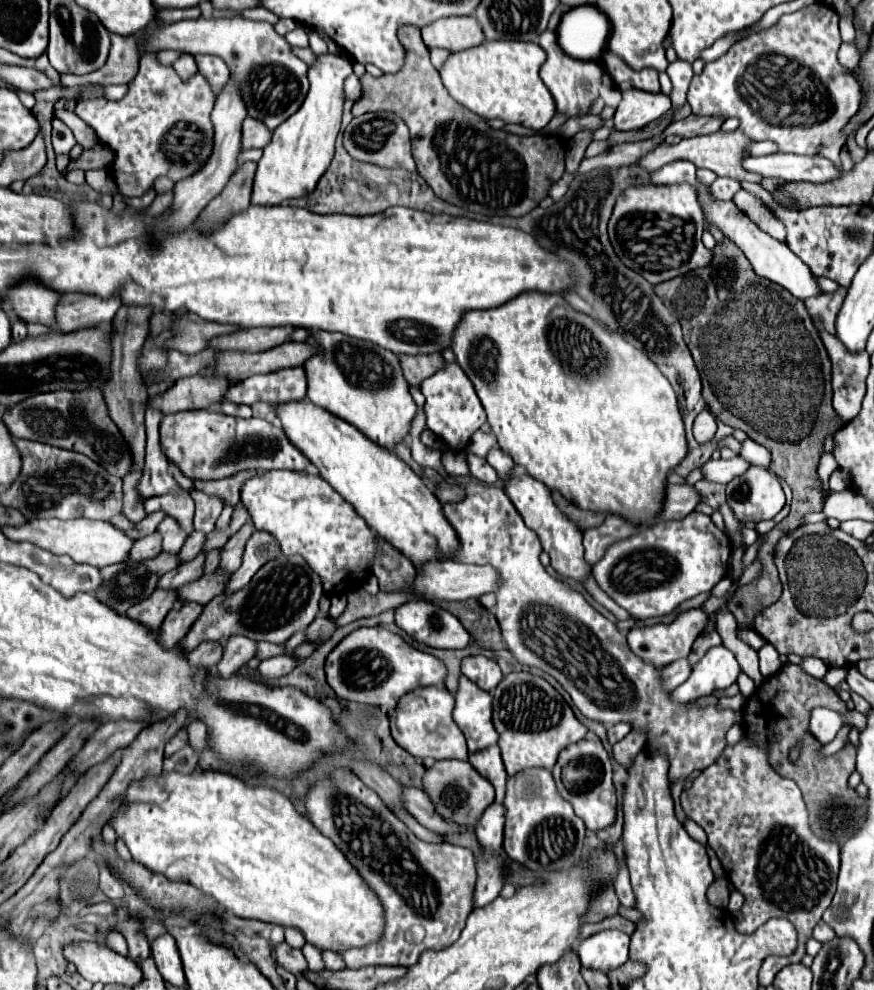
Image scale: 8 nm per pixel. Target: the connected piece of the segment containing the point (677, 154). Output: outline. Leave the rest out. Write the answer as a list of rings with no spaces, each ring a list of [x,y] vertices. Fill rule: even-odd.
[[[740,129],[732,131],[732,133],[722,133],[716,131],[712,135],[702,135],[702,137],[694,137],[694,139],[682,139],[678,145],[658,145],[656,149],[652,149],[648,155],[644,155],[638,165],[648,169],[648,171],[656,171],[662,165],[670,163],[670,161],[678,161],[678,159],[686,159],[692,161],[698,169],[710,169],[714,171],[718,177],[730,177],[736,181],[760,181],[762,177],[756,177],[756,173],[744,173],[744,169],[740,169],[740,161],[746,155],[746,145],[750,145],[752,141],[748,137],[744,137],[744,133],[740,133]]]

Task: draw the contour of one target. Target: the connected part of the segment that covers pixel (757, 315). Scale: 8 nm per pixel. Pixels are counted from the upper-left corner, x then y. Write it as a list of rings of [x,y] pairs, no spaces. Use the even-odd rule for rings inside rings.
[[[732,241],[716,245],[714,263],[708,269],[696,269],[664,281],[654,291],[682,319],[684,341],[696,361],[702,377],[702,395],[712,413],[722,423],[742,429],[750,439],[764,445],[772,453],[770,471],[782,477],[794,493],[790,515],[760,537],[756,559],[762,563],[762,573],[748,585],[742,585],[728,601],[738,625],[750,627],[758,609],[768,607],[782,593],[772,561],[778,537],[796,529],[804,513],[822,511],[824,505],[816,467],[828,429],[840,427],[840,419],[832,409],[832,361],[804,301],[792,297],[784,287],[758,277]],[[728,303],[730,313],[722,313]],[[742,315],[746,315],[746,329],[738,327]]]

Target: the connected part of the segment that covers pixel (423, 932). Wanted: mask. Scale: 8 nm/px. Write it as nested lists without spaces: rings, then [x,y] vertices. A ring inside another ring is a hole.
[[[338,767],[322,773],[306,791],[306,813],[310,823],[326,835],[356,867],[368,887],[380,899],[384,909],[384,933],[378,941],[360,949],[346,949],[340,953],[348,969],[362,969],[370,965],[404,965],[410,967],[418,961],[424,949],[446,949],[464,929],[466,917],[472,911],[472,889],[476,885],[476,863],[470,849],[448,843],[426,843],[418,839],[352,771]]]

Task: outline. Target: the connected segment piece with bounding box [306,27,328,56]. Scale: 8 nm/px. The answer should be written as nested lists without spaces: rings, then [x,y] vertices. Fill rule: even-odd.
[[[306,27],[306,32],[309,37],[309,46],[314,52],[314,54],[322,55],[327,53],[328,47],[326,42],[320,37],[315,29]]]

